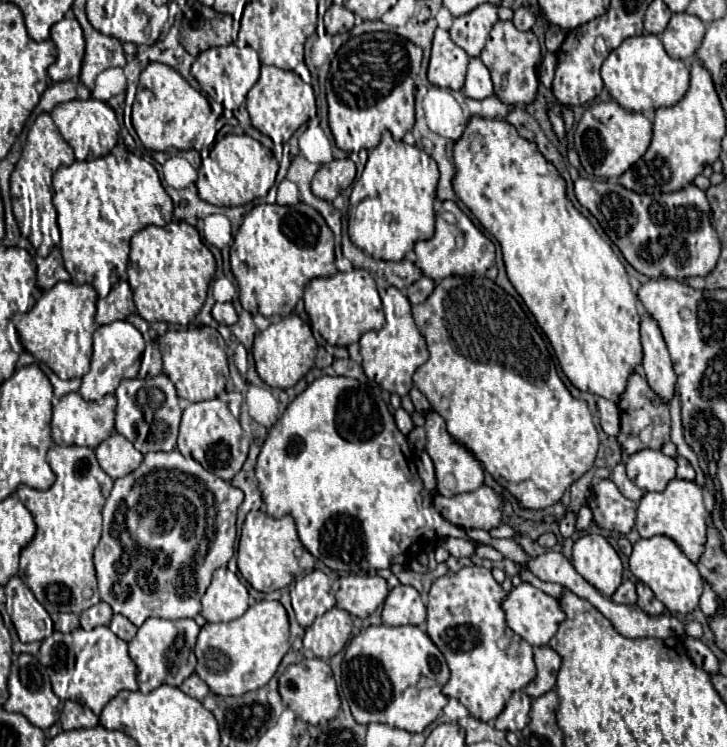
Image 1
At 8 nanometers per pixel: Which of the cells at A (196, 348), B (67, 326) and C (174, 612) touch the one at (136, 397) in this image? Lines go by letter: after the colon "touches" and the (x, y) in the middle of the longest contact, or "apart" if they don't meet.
A: touches (173, 385)
B: apart
C: touches (159, 451)

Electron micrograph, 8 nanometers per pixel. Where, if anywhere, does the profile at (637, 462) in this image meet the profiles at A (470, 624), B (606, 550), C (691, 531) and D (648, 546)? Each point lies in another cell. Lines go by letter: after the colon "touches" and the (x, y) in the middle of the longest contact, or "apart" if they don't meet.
A: apart
B: apart
C: touches (662, 490)
D: apart

